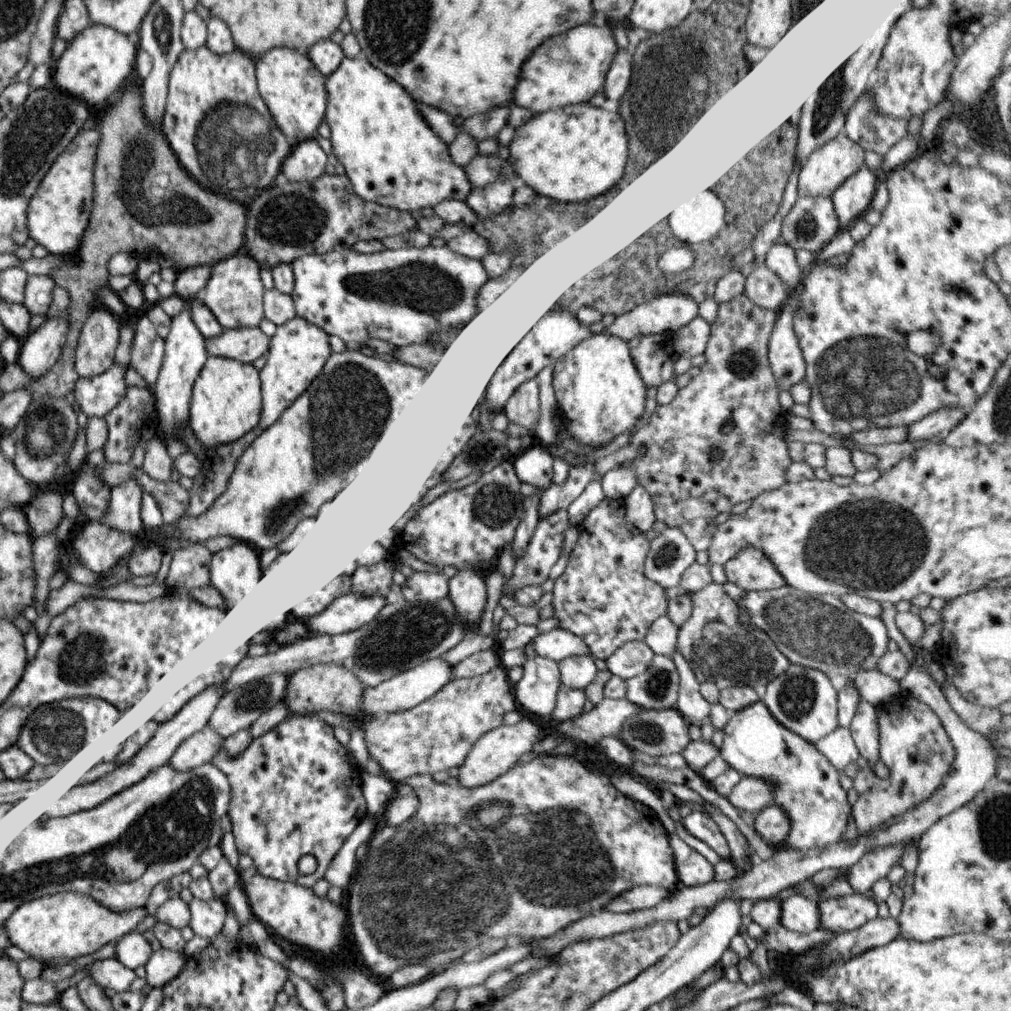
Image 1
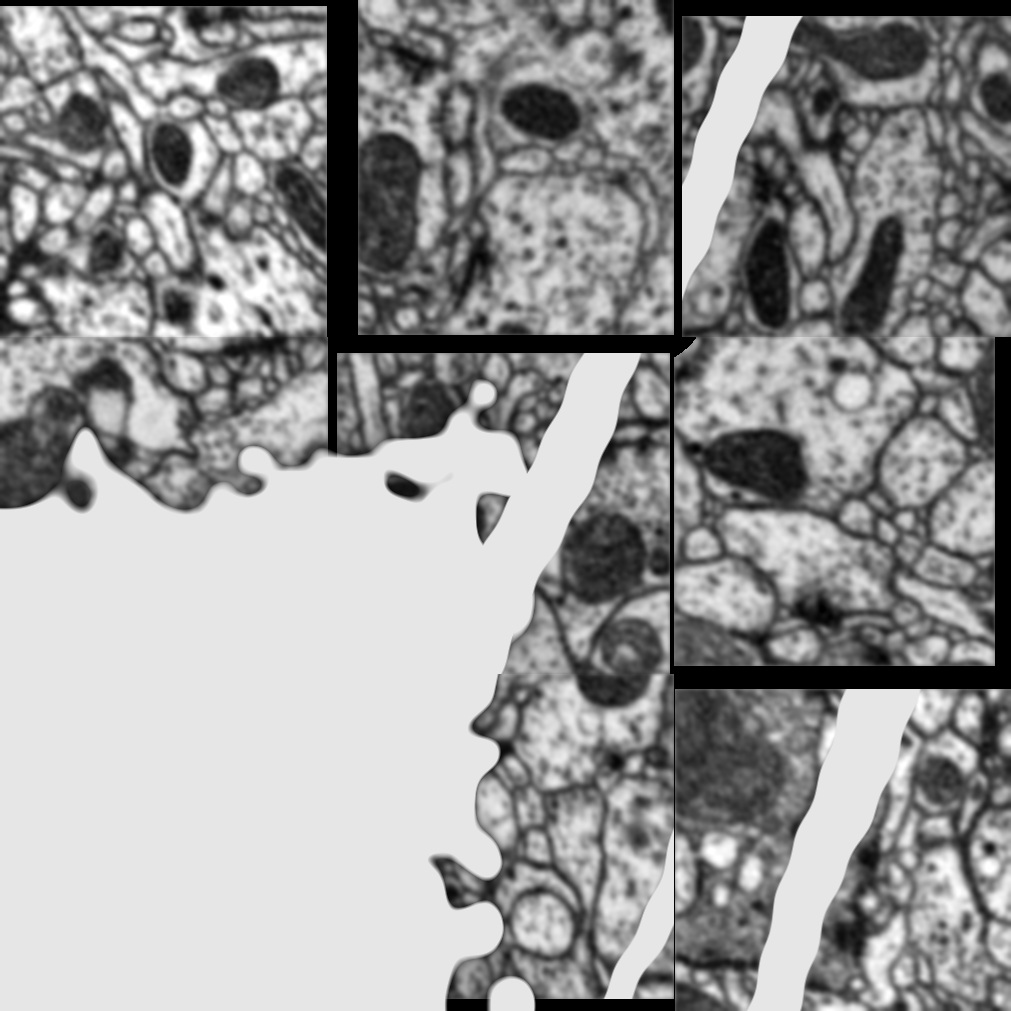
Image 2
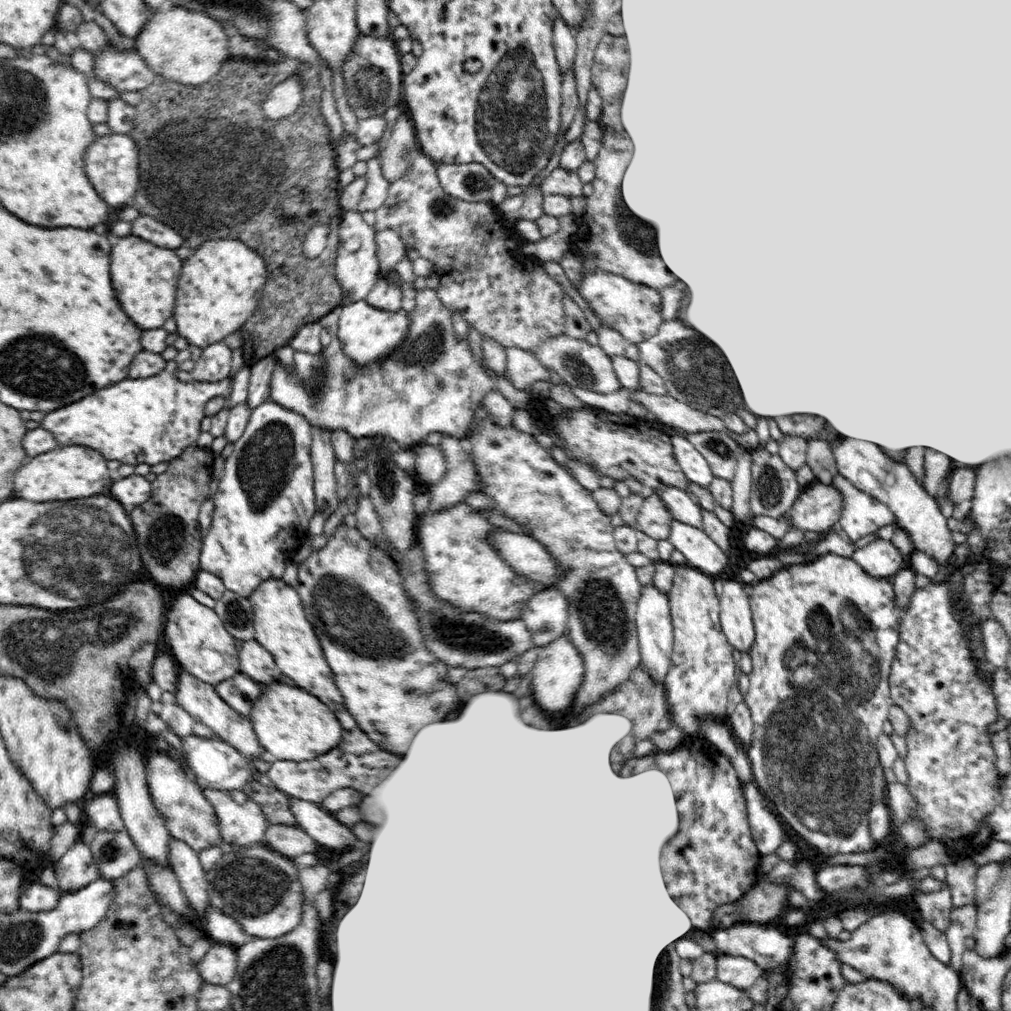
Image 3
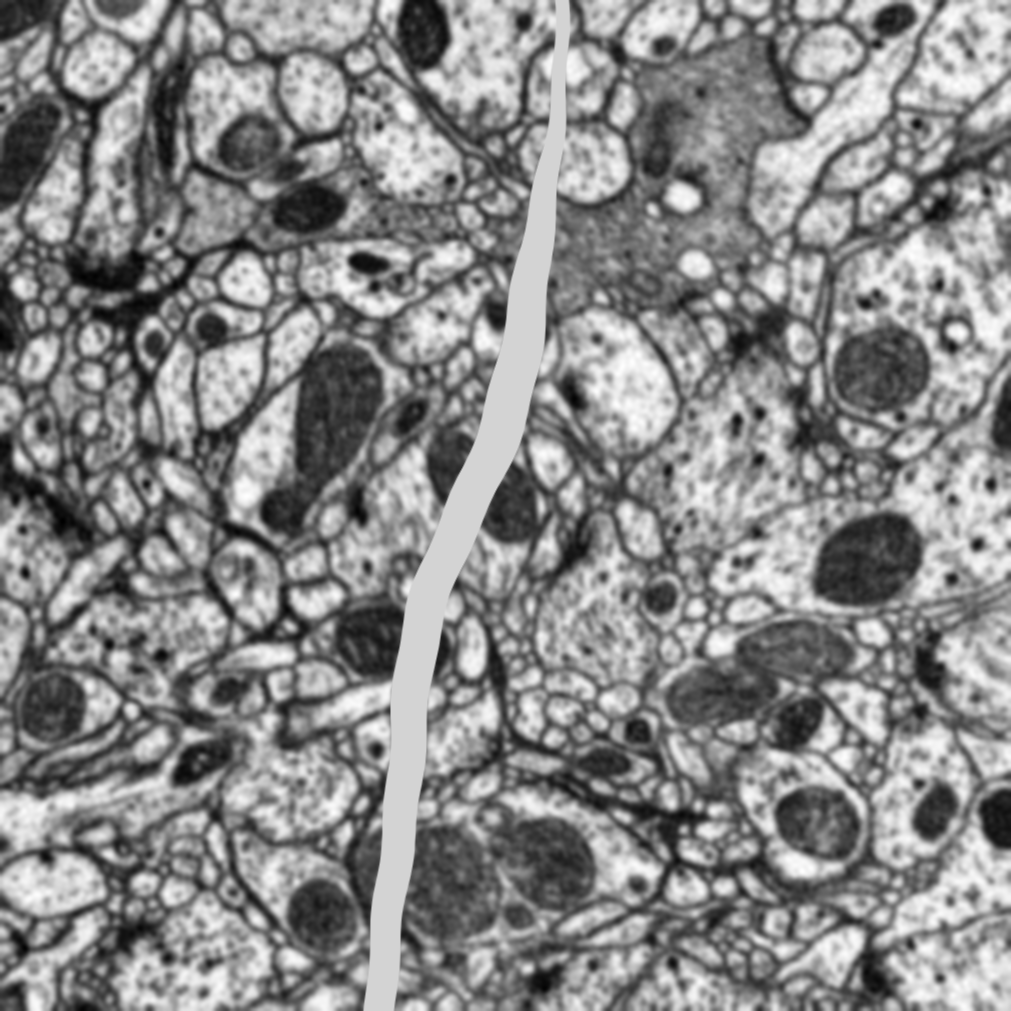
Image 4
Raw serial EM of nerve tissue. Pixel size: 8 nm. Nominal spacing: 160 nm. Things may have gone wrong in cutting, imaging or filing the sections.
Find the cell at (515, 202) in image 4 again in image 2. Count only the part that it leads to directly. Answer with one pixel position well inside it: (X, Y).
(935, 566)

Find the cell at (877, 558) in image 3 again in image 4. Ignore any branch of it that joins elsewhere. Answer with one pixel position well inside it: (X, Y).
(686, 887)

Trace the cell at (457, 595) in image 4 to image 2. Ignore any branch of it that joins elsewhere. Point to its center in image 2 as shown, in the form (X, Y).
(816, 299)

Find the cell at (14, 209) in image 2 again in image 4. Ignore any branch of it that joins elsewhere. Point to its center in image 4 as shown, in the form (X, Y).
(616, 703)

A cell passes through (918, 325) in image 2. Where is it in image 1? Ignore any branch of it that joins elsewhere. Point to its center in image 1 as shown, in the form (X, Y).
(407, 690)

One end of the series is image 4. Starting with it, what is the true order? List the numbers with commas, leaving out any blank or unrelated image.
4, 1, 3, 2

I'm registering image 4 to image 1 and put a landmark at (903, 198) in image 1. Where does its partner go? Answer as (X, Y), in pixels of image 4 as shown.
(945, 186)

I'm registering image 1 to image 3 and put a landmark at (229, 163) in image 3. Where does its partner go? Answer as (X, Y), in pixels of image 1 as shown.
(688, 97)

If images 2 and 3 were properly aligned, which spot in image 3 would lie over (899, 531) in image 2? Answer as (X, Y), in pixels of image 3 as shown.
(164, 355)

